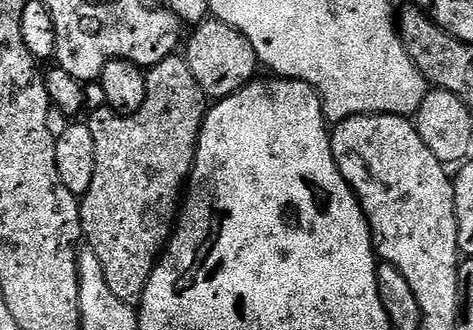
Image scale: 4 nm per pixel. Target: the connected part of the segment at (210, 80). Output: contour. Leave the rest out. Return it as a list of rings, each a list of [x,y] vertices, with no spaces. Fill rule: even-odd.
[[[212,17],[199,24],[193,31],[196,32],[186,39],[186,58],[190,65],[190,73],[194,73],[194,81],[198,81],[209,100],[219,101],[230,97],[257,78],[258,60],[254,53],[254,45],[250,45],[250,41],[238,29]]]

